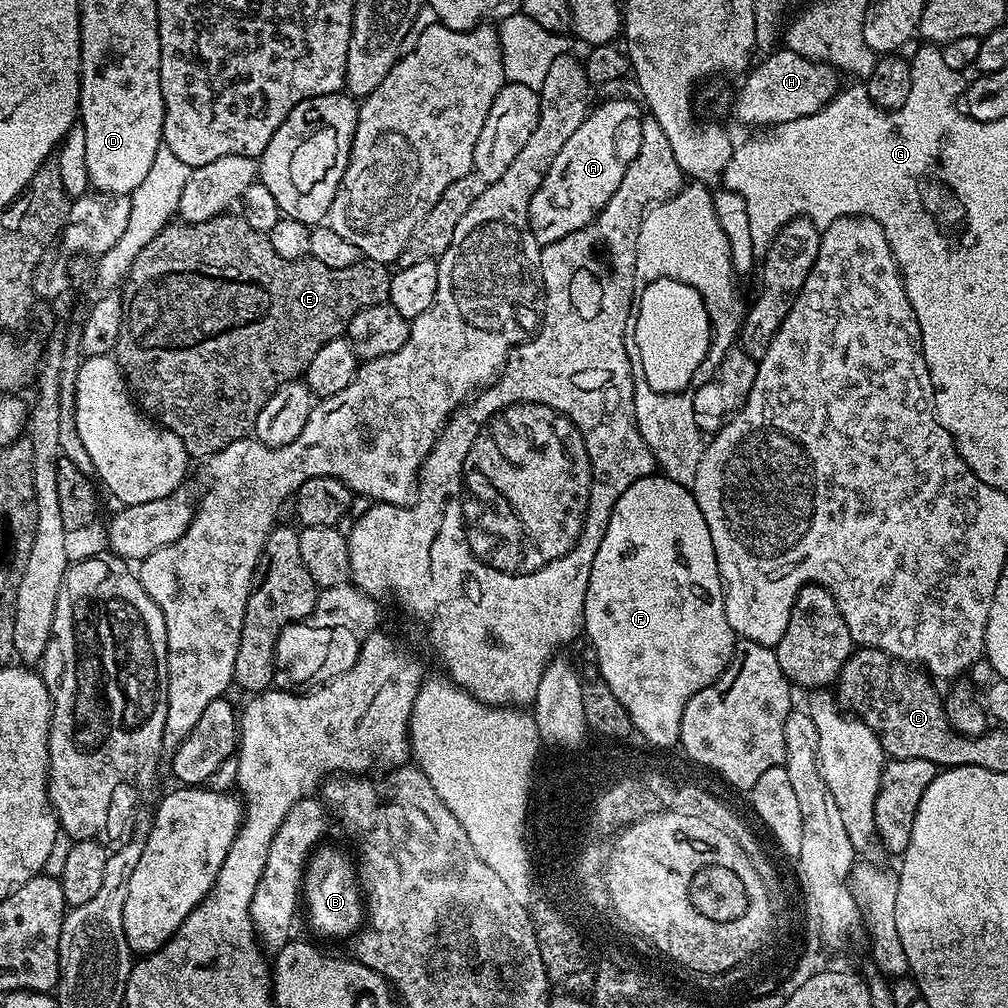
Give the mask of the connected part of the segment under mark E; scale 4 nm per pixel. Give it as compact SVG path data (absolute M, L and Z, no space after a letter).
M221 214L214 220L207 220L201 224L185 224L183 222L172 222L169 223L168 227L162 229L159 234L151 240L142 251L138 254L138 258L132 264L132 269L128 272L128 279L126 281L126 289L128 288L129 296L126 296L126 307L124 310L124 321L122 322L122 330L120 331L120 337L116 343L116 351L114 353L114 359L117 364L120 365L120 371L124 373L124 379L130 389L131 395L134 397L137 405L155 423L159 424L161 428L168 428L174 435L182 442L182 446L186 449L189 457L196 458L207 458L218 454L222 450L226 450L226 446L230 446L230 442L238 442L239 440L247 440L253 435L253 428L255 422L258 420L258 414L261 413L262 408L266 406L266 402L270 401L270 398L275 394L278 389L283 386L284 383L290 383L292 380L299 381L306 369L310 366L310 358L314 358L314 354L318 354L318 350L322 350L322 346L326 346L326 342L343 337L348 331L348 322L354 318L354 314L358 314L362 310L366 310L370 306L375 304L382 304L387 301L388 291L390 290L390 282L392 277L389 269L383 264L375 262L361 262L350 266L349 268L343 268L342 270L334 270L330 266L322 266L322 262L311 258L305 258L303 260L287 260L282 258L281 255L274 251L274 246L269 242L267 235L260 232L257 229L252 229L244 219L243 215L236 214Z

